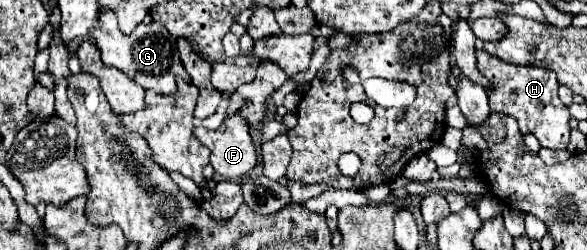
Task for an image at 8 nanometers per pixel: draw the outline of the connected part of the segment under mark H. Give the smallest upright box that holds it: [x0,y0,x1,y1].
[476,50,570,148]

